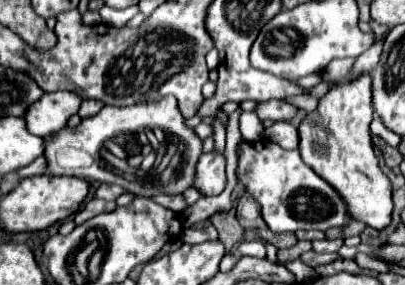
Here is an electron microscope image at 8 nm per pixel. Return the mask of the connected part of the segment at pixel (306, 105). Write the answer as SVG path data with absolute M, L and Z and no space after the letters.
M295 96L288 98L286 101L301 108L303 114L316 111L318 106L318 99L310 96Z

